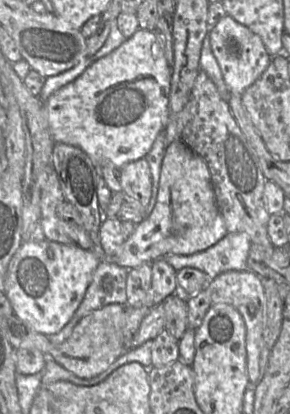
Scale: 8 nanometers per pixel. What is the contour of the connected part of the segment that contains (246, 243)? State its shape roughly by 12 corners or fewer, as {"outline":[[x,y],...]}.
{"outline":[[228,233],[204,251],[169,255],[177,271],[205,272],[212,280],[248,270],[248,234]]}

